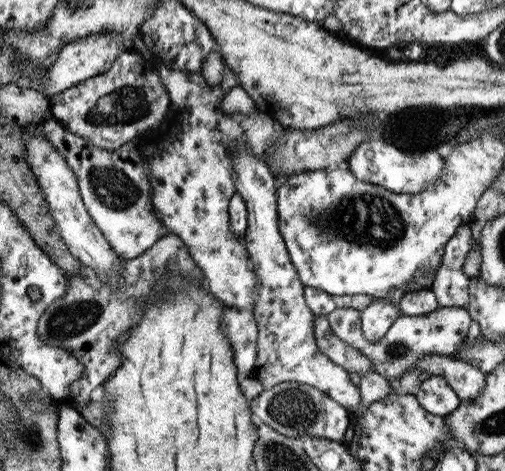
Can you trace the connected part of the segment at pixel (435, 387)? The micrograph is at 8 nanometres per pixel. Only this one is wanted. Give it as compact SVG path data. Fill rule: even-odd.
M431 375L424 380L415 396L426 411L441 416L450 415L462 402L448 380L439 375Z

